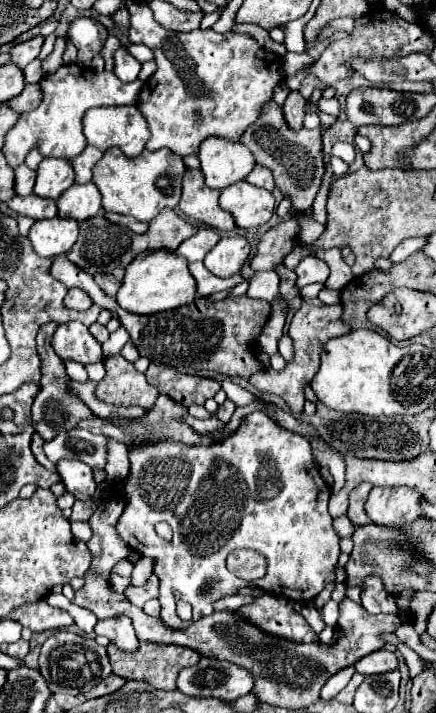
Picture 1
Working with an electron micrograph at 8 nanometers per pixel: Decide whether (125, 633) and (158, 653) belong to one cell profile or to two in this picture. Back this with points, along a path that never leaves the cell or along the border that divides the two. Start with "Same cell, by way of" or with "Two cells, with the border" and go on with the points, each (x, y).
Two cells, with the border (111, 643), (129, 654), (137, 652), (140, 648), (140, 643)

